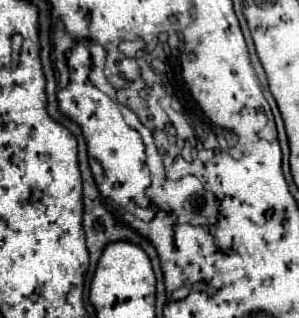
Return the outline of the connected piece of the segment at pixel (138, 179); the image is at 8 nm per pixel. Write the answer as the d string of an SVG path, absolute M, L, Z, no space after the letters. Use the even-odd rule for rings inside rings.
M77 43L67 51L67 69L69 69L69 83L67 87L59 89L57 103L59 111L75 121L83 137L87 141L87 155L89 155L89 169L97 183L101 195L109 195L109 199L127 211L129 199L139 199L145 195L145 189L151 185L149 171L145 169L145 147L137 131L133 131L121 117L119 105L111 101L105 93L101 93L89 81L91 69L91 55L85 45ZM113 189L117 189L113 193Z

